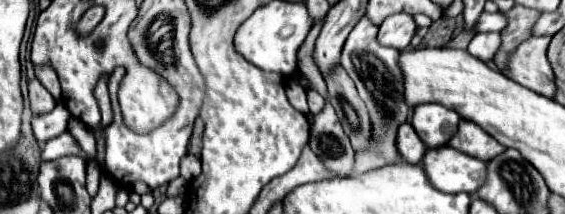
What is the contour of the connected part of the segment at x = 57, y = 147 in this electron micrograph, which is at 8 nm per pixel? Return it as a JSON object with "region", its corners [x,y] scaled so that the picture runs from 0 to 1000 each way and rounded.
{"region":[[[113,617],[113,626],[78,664],[78,682],[74,682],[74,748],[96,748],[113,720],[145,720],[145,701],[138,692],[138,673],[124,636],[124,617]]]}

